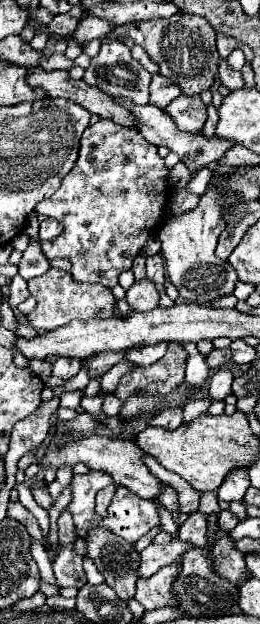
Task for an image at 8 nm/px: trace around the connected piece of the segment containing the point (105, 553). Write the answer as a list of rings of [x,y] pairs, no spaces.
[[[105,530],[89,532],[85,542],[87,556],[103,574],[105,584],[109,584],[121,600],[133,598],[139,554],[129,544],[125,544],[125,540],[117,540],[117,536],[113,538],[111,532]]]

